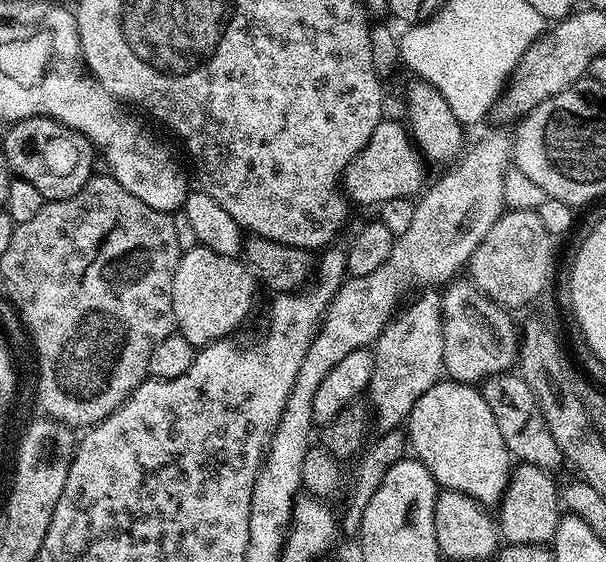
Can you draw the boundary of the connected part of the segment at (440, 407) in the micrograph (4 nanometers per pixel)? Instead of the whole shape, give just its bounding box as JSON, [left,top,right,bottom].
[405,378,513,506]

